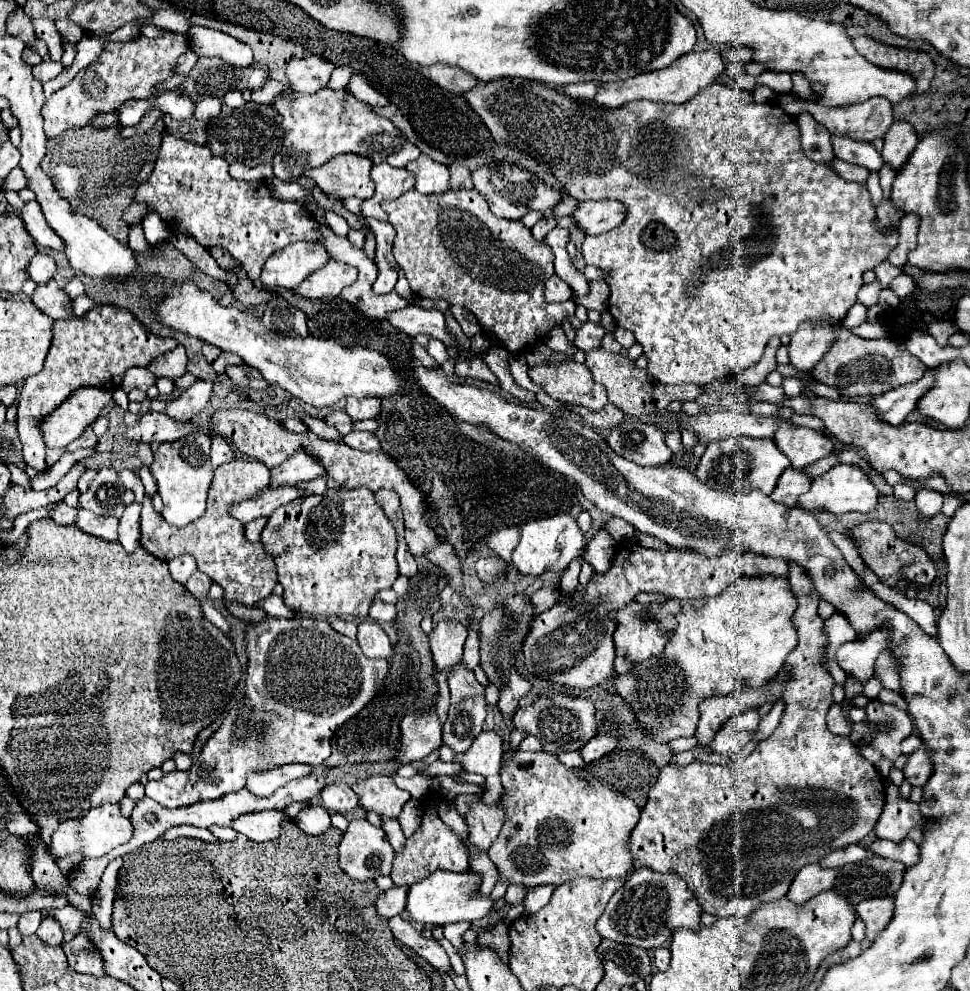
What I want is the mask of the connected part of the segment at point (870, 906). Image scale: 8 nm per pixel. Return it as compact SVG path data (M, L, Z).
M893 897L881 899L867 899L857 905L857 913L867 927L867 939L873 941L879 931L887 927L893 917Z

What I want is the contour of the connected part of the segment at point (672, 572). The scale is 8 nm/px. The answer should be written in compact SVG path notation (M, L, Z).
M627 541L627 545L615 555L613 567L603 575L595 573L591 577L579 605L575 603L569 607L567 603L557 603L533 619L529 637L523 645L525 667L531 675L559 685L577 689L595 687L613 675L615 615L635 601L637 593L663 593L671 599L693 601L693 605L701 607L699 597L715 597L717 593L723 593L729 583L744 574L743 565L743 554L733 553L733 549L721 557L709 559L685 549L661 553Z

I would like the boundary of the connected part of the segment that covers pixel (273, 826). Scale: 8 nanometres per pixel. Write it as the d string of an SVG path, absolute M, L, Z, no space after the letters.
M253 811L253 813L243 813L237 819L229 823L231 829L237 833L249 837L251 841L263 843L271 841L279 835L281 831L281 821L287 819L283 811Z

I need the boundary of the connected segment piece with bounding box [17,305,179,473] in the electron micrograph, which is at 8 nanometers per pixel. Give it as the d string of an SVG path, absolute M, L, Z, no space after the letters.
M97 305L79 319L57 321L53 325L53 341L51 341L43 371L25 379L19 401L17 401L17 429L19 429L19 439L21 439L21 445L23 445L21 453L23 453L25 463L39 473L47 467L47 463L45 463L45 443L41 441L41 433L37 433L37 417L45 417L45 413L49 413L49 409L55 409L57 405L61 405L61 401L65 401L65 397L69 397L69 393L73 393L73 389L101 387L101 389L113 391L121 385L123 373L127 369L147 367L153 359L157 359L159 355L175 349L177 345L179 343L171 337L157 337L157 335L147 333L147 329L129 311L125 311L121 307L115 307L115 305Z

